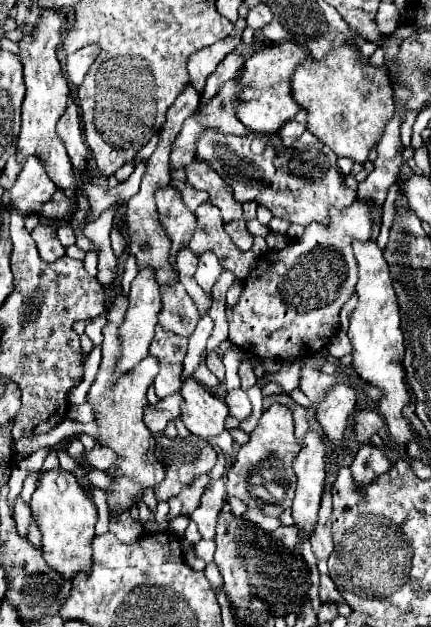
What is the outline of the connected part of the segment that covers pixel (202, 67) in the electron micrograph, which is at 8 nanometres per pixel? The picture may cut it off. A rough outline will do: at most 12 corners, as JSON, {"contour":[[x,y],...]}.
{"contour":[[239,17],[233,35],[189,55],[187,69],[197,91],[217,65],[237,49],[247,19]]}

